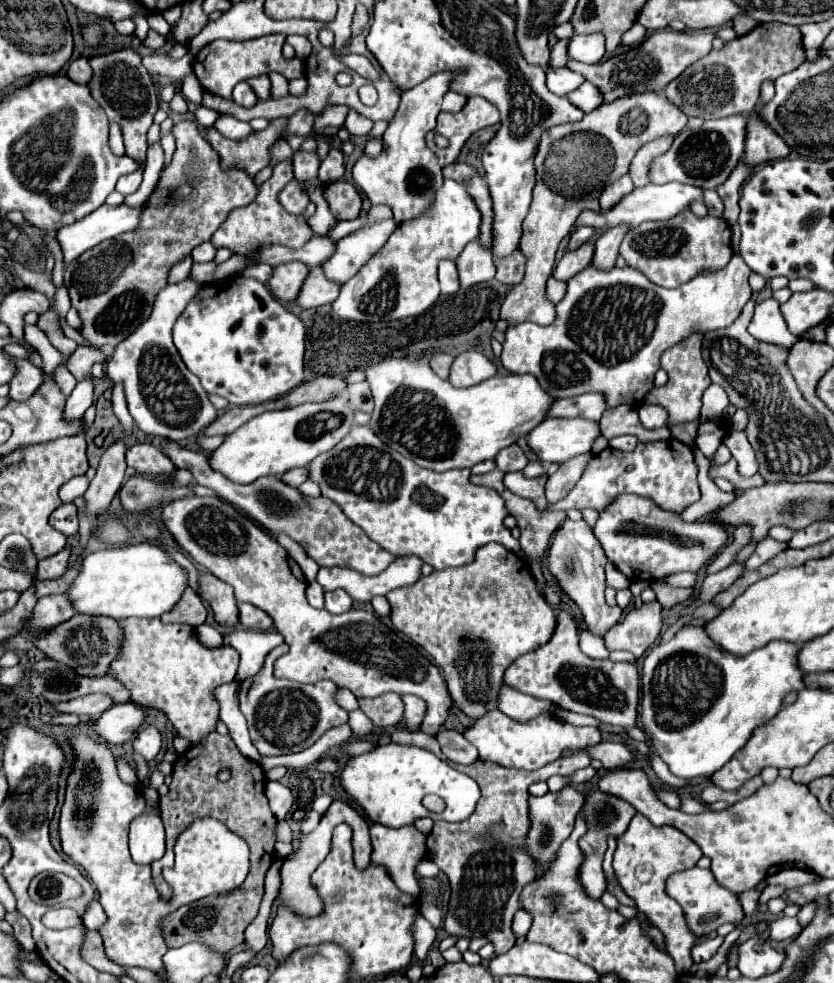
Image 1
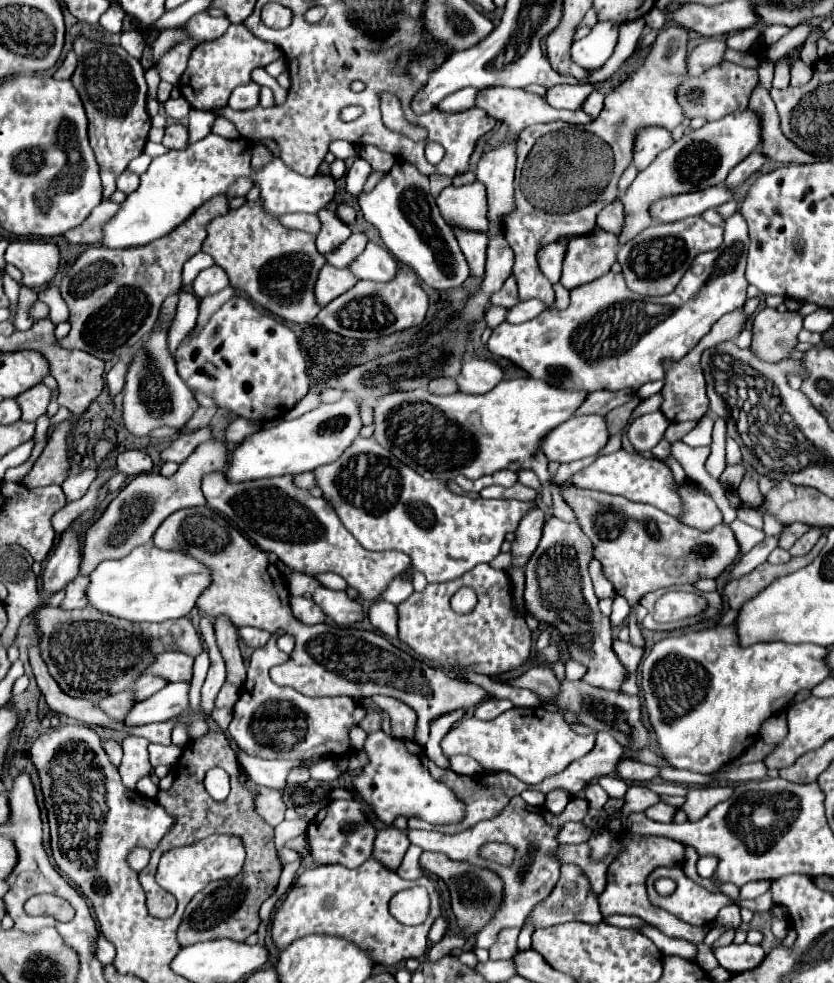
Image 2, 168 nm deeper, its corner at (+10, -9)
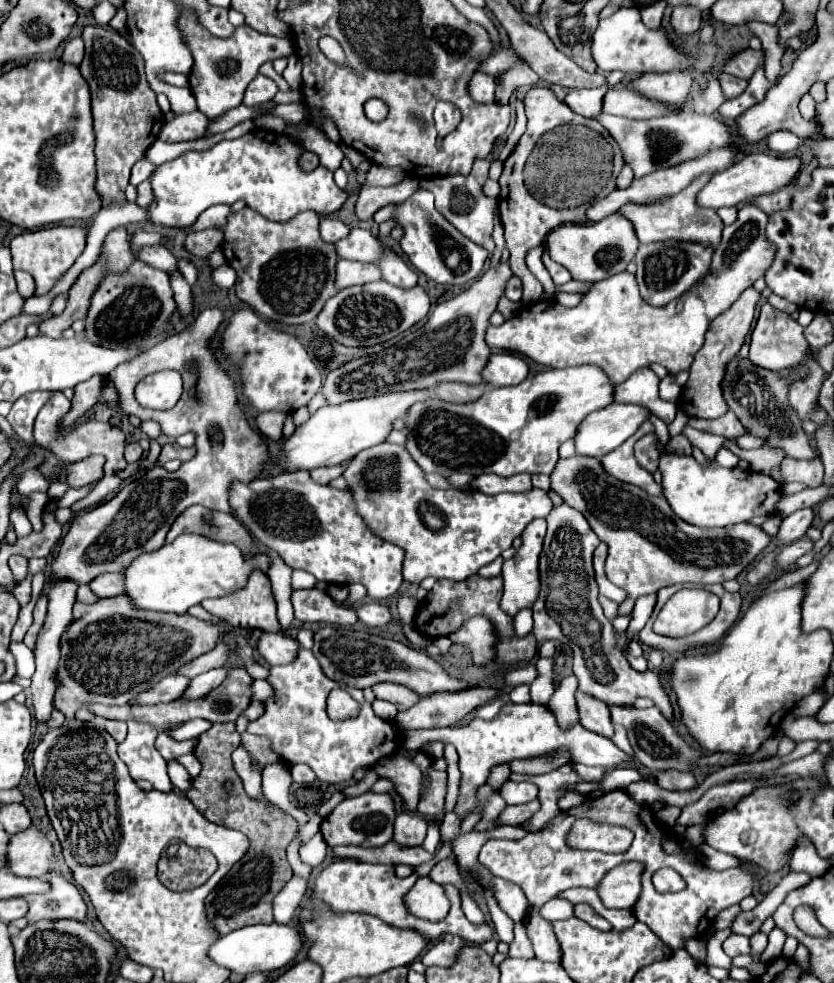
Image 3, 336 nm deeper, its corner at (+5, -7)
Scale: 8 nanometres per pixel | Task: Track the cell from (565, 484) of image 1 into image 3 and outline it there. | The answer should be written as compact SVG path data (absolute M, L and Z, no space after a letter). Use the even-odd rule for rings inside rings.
M545 519L531 521L521 539L523 545L517 549L515 557L503 563L505 591L501 599L501 609L507 615L515 615L521 607L531 607L539 593L539 553L543 547L547 523Z

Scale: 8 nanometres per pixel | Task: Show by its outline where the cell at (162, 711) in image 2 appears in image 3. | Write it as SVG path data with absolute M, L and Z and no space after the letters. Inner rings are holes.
M219 667L219 669L211 669L207 673L201 673L199 677L191 679L191 683L187 685L187 689L183 691L181 699L185 701L195 701L199 697L205 697L207 693L211 693L215 687L221 685L221 681L225 679L227 675L227 669L225 667Z

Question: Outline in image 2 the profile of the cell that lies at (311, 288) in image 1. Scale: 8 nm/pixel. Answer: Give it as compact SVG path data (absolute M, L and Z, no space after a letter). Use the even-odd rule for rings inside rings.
M326 263L318 275L316 299L324 307L326 303L330 303L338 295L342 295L346 289L352 289L356 283L358 283L358 277L354 277L354 273L350 273L348 267L338 269L338 267Z

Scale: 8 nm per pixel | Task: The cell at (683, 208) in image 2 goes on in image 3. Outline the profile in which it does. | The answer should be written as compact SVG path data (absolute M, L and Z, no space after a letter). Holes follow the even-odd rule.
M745 155L739 163L735 163L733 167L729 167L723 173L717 173L715 177L711 177L711 181L699 191L697 195L697 205L699 207L707 207L707 209L719 209L719 207L735 207L743 201L749 201L757 195L763 193L771 193L777 191L785 185L789 185L793 181L793 177L797 175L799 169L799 159L797 157L775 157L775 155Z

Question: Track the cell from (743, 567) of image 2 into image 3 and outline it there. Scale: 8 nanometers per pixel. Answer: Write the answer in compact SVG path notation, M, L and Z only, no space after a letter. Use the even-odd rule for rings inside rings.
M799 509L795 513L791 513L789 517L783 519L781 527L779 527L779 533L775 535L775 543L777 545L787 545L787 543L793 543L797 539L801 539L807 531L807 527L811 525L815 513L813 509Z

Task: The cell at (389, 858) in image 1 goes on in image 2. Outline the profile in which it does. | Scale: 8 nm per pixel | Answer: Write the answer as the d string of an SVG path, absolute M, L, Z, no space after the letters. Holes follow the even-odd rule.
M386 827L378 831L378 837L374 841L374 859L396 871L404 859L404 853L410 847L408 841L408 833L396 827Z

